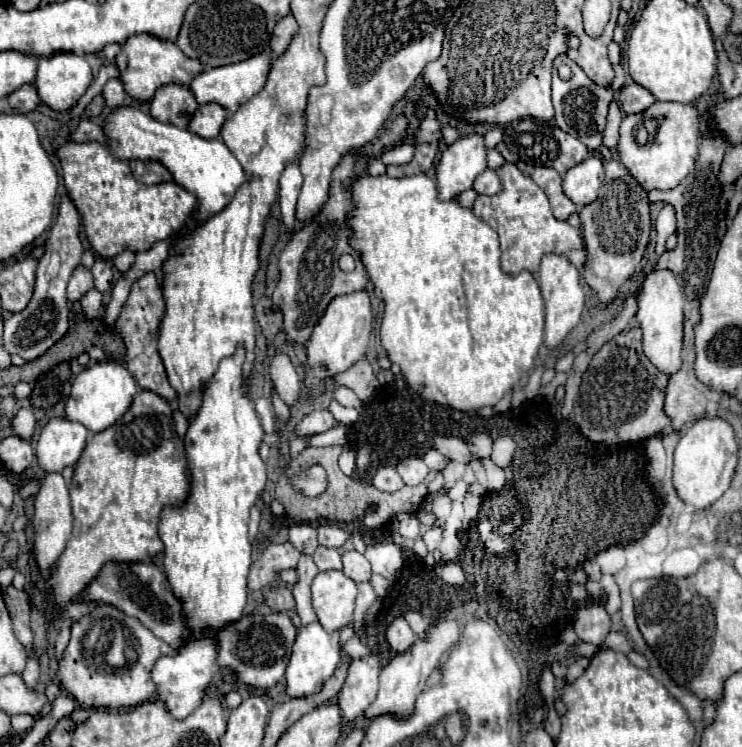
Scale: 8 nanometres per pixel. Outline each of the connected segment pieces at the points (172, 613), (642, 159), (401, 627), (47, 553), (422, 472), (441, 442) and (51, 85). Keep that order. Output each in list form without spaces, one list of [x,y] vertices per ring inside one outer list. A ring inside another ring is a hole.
[[[106,563],[100,575],[86,589],[86,597],[110,603],[126,615],[140,619],[156,637],[160,637],[174,649],[184,643],[188,631],[184,625],[180,601],[172,595],[166,575],[154,563]]]
[[[656,101],[642,113],[628,115],[620,125],[620,143],[618,143],[620,161],[646,191],[674,189],[690,173],[690,169],[694,169],[694,161],[700,145],[700,119],[702,113],[694,103],[682,105],[682,103],[664,103],[664,101]]]
[[[394,619],[388,629],[386,629],[386,639],[390,643],[390,647],[396,651],[396,653],[402,653],[406,651],[412,643],[414,643],[414,633],[410,629],[410,625],[404,621],[404,619]]]
[[[46,473],[42,479],[42,485],[38,489],[38,495],[34,499],[34,557],[40,567],[40,571],[48,571],[58,555],[64,551],[66,541],[70,539],[72,531],[72,509],[70,509],[70,497],[66,481],[60,473]]]
[[[406,457],[396,465],[396,471],[400,473],[402,481],[406,485],[418,485],[426,479],[428,475],[428,467],[424,465],[424,461],[420,457]]]
[[[434,433],[432,437],[432,447],[442,453],[444,457],[452,459],[452,461],[460,461],[460,463],[468,463],[472,459],[466,443],[460,437],[444,437]]]
[[[56,53],[40,59],[36,89],[54,111],[70,111],[92,83],[90,65],[74,53]]]

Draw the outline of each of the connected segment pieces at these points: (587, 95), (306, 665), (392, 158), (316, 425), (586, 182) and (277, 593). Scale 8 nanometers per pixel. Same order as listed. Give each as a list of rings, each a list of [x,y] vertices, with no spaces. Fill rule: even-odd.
[[[560,55],[554,61],[554,73],[552,73],[552,103],[554,103],[554,119],[556,125],[570,133],[572,137],[578,137],[578,141],[582,141],[588,149],[598,149],[602,145],[602,131],[606,127],[606,117],[608,117],[608,107],[614,101],[614,91],[612,87],[602,87],[602,85],[594,85],[594,81],[590,81],[590,77],[586,77],[586,73],[574,63],[570,61],[566,55]],[[558,65],[568,65],[572,69],[572,79],[570,81],[562,81],[558,77],[556,67]]]
[[[310,623],[306,627],[300,627],[290,661],[288,661],[288,669],[286,669],[286,681],[288,681],[286,693],[290,697],[304,697],[320,691],[324,681],[332,677],[332,673],[336,671],[340,661],[342,661],[342,645],[340,645],[338,631],[328,633],[322,629],[320,623]]]
[[[404,143],[404,145],[400,145],[400,147],[392,147],[392,149],[384,149],[382,153],[380,153],[380,159],[382,159],[382,163],[384,165],[404,165],[404,163],[408,163],[410,159],[412,159],[412,155],[414,155],[414,147],[412,145],[408,145],[408,143]]]
[[[328,409],[322,411],[312,411],[308,417],[304,417],[298,425],[300,435],[314,435],[314,433],[324,433],[334,425],[334,415]]]
[[[588,157],[586,161],[574,165],[564,175],[564,193],[574,201],[574,205],[584,207],[598,197],[602,185],[602,161],[596,157]]]
[[[284,585],[272,589],[266,593],[266,605],[272,607],[274,611],[284,611],[284,609],[294,609],[294,597],[290,593],[290,589],[286,589]]]

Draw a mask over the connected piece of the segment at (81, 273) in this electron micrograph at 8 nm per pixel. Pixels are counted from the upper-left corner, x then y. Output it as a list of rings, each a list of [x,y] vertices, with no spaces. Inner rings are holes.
[[[78,265],[68,283],[68,299],[74,303],[90,289],[92,289],[92,271],[86,269],[84,265]]]

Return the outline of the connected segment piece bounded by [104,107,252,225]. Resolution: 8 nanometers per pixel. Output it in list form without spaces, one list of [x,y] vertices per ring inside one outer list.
[[[136,107],[114,109],[104,129],[108,137],[108,147],[118,159],[156,159],[172,173],[174,181],[180,187],[196,195],[198,217],[192,217],[194,225],[206,221],[212,215],[218,215],[232,201],[236,189],[252,179],[252,173],[246,173],[242,169],[242,165],[230,153],[224,141],[202,139],[186,129],[178,129],[176,125],[160,123],[154,117],[138,111]]]

